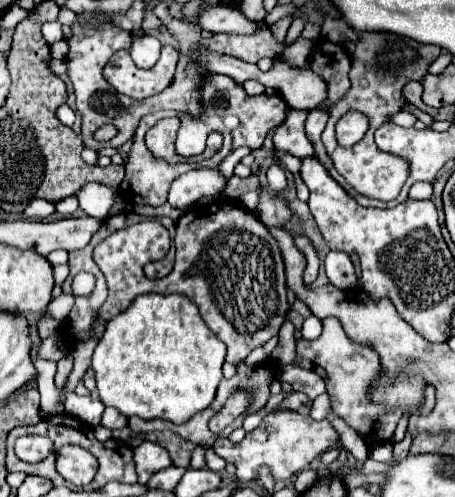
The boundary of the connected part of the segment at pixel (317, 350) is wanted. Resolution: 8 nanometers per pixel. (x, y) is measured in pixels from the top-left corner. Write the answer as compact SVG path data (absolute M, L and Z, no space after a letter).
M329 317L323 321L323 333L319 339L315 341L307 341L301 339L297 341L297 357L301 359L301 367L303 369L311 369L311 365L315 369L321 369L325 383L327 383L327 391L331 397L331 407L333 411L343 417L343 421L347 425L373 425L376 434L384 439L391 439L397 426L397 421L403 415L410 417L411 415L428 415L433 410L433 401L435 401L435 389L431 383L425 385L425 400L420 408L408 408L408 412L400 409L387 411L385 407L381 407L381 403L371 401L369 397L369 387L373 387L377 383L377 379L383 373L381 367L381 359L375 351L371 351L365 345L353 343L349 341L349 337L345 335L341 323L335 317Z

